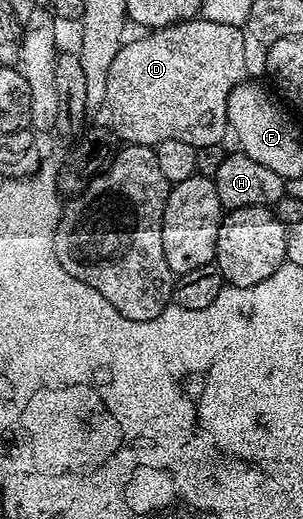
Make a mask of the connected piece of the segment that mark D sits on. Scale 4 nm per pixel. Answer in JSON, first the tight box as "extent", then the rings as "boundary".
{"extent":[106,18,248,149],"boundary":[[[195,18],[166,25],[165,28],[157,28],[144,35],[148,36],[140,36],[137,40],[129,39],[121,44],[114,62],[110,62],[110,74],[106,78],[106,94],[108,95],[106,112],[112,115],[110,124],[117,137],[128,144],[151,144],[153,146],[158,142],[166,142],[166,138],[178,138],[181,142],[190,142],[197,149],[202,146],[221,143],[225,139],[223,137],[224,132],[226,136],[229,131],[228,99],[234,89],[245,79],[244,71],[248,68],[248,48],[244,45],[245,33],[234,26],[222,26],[222,22],[210,22],[203,18]]]}

